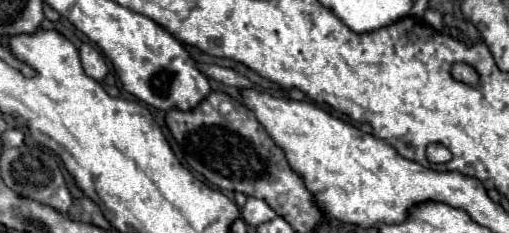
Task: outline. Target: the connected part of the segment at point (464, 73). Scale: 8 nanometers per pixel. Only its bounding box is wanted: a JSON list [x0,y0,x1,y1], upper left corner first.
[450,62,480,86]

